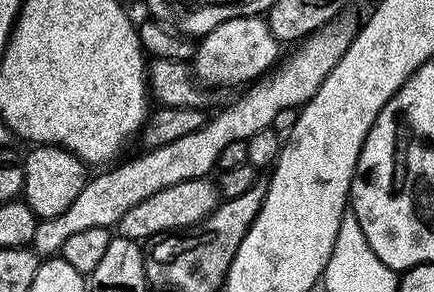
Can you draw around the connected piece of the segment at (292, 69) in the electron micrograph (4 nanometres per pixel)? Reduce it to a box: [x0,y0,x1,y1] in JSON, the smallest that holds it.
[30,17,358,256]

